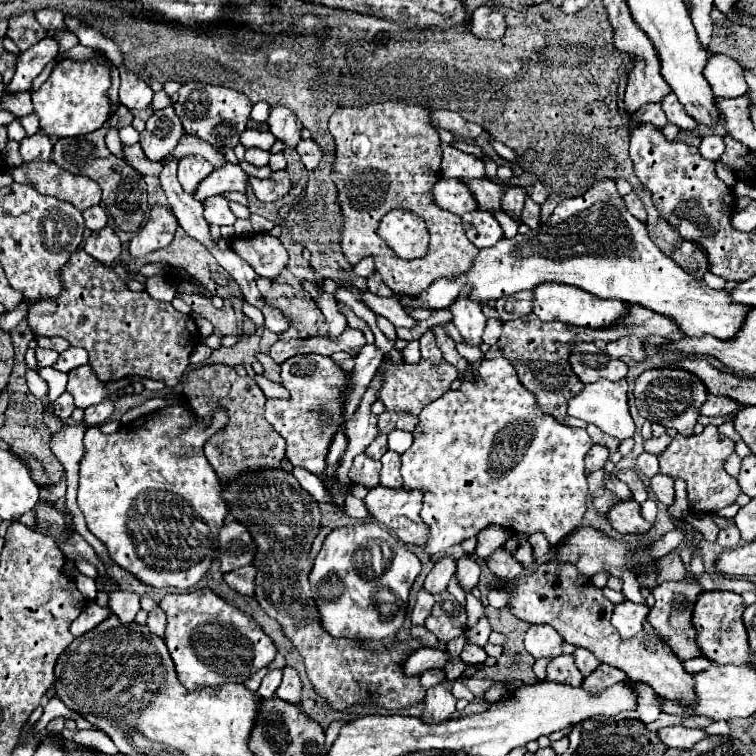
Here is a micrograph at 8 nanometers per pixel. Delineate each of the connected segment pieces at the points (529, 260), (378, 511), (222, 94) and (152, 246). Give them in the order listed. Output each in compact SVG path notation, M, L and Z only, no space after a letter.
M613 180L597 182L589 192L585 192L585 196L563 200L555 208L555 216L551 216L551 224L547 222L547 230L545 228L529 230L527 234L517 234L511 240L503 238L493 248L479 250L477 258L473 260L473 264L469 266L467 272L457 274L453 278L437 278L419 296L407 296L407 294L397 296L395 294L395 298L407 310L445 310L461 296L461 292L467 284L471 286L469 298L473 302L489 302L489 300L499 300L499 298L517 294L521 290L533 290L545 282L577 286L581 290L595 294L597 298L617 298L627 304L641 304L653 312L673 318L679 324L679 328L683 330L683 334L687 334L687 336L701 336L701 334L711 334L711 336L719 336L719 338L735 336L749 310L749 306L745 306L745 304L741 306L741 304L729 300L729 294L725 290L713 290L703 280L695 280L691 274L687 274L683 268L679 268L669 256L665 256L651 242L645 224L629 214L623 198L617 194Z
M375 486L367 492L363 504L367 506L369 514L377 522L389 526L405 544L417 544L417 540L425 540L425 524L421 524L421 518L419 518L421 500L423 500L423 496L417 490L405 490L405 488L391 490L385 486Z
M201 82L183 84L179 90L179 100L177 102L169 100L169 104L173 104L187 134L199 136L201 140L207 140L217 148L235 148L239 144L239 136L245 130L251 112L251 102L245 100L241 92Z
M155 204L151 208L147 224L129 242L129 254L133 258L143 258L153 250L167 248L173 242L175 230L177 230L177 218L173 216L171 208Z

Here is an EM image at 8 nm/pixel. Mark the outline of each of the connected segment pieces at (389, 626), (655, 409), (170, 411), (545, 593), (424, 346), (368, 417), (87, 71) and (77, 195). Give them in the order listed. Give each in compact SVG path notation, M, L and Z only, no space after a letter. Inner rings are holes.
M355 524L331 530L309 574L321 626L335 638L383 640L397 636L403 628L409 592L419 572L419 558L379 524Z
M661 368L661 370L647 370L635 380L637 408L643 418L649 422L657 422L665 428L675 428L683 436L693 436L693 428L697 424L699 408L707 400L705 384L691 372L681 368Z
M167 394L165 400L177 404L141 416L131 424L123 424L115 434L101 434L97 426L85 430L85 454L79 466L77 504L85 516L87 528L109 548L115 564L153 588L175 586L185 590L195 586L217 558L219 530L229 516L227 502L221 498L221 480L203 454L203 444L227 426L229 414L223 406L217 406L211 424L205 424L187 400L183 402L181 394Z
M543 556L537 560L531 574L519 578L513 592L509 590L511 612L529 624L553 626L569 644L587 648L601 662L623 670L635 682L647 682L661 698L677 702L681 708L691 708L697 702L695 678L683 670L677 654L657 636L645 632L639 632L629 640L621 640L609 622L613 604L603 596L603 592L595 588L591 580L577 580L577 572L573 572L573 568L555 566L557 564L549 564L549 556Z
M427 330L419 342L421 342L421 354L423 356L417 364L393 362L389 358L383 358L383 362L377 368L377 372L383 378L383 384L377 392L377 400L385 406L387 412L405 412L411 416L419 416L419 412L427 404L441 398L449 390L451 382L457 378L457 370L449 362L443 360L441 350L437 346L437 340L435 340L435 334L431 330Z
M371 380L371 384L357 408L357 416L353 416L353 424L349 424L349 428L347 428L349 448L345 450L345 460L341 460L341 468L337 470L340 488L351 484L347 480L347 472L351 468L353 458L357 454L361 454L363 448L367 448L377 436L377 416L369 410L369 406L375 402L375 392L377 392L377 380Z
M61 60L55 64L47 82L31 94L35 114L39 116L41 130L51 138L83 136L101 128L111 114L111 98L107 90L111 88L111 74L105 60L73 62Z
M33 162L13 168L15 182L29 184L41 194L55 196L73 204L77 210L87 210L101 202L101 188L87 176L77 176L61 170L53 162Z

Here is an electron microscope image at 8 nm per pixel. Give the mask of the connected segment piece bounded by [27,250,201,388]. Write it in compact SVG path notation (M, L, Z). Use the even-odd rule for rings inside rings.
M75 250L69 262L61 270L63 290L55 298L43 298L35 302L27 302L27 322L33 334L37 336L61 336L71 346L81 346L89 352L89 364L101 382L121 380L125 376L145 376L153 380L161 380L167 388L173 388L183 378L183 372L189 366L189 356L199 344L199 328L195 320L187 314L177 312L171 302L153 300L147 292L133 292L127 284L113 272L113 268L105 268L97 264L97 260L89 258L85 250Z

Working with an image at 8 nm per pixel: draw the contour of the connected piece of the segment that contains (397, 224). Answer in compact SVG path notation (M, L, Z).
M389 212L379 224L379 234L395 250L395 254L405 260L421 258L427 252L429 234L425 222L417 220L417 216L413 216L411 212Z

